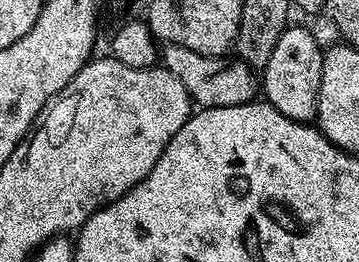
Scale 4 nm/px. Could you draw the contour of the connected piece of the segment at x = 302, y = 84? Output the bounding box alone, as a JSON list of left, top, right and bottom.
[260,24,324,122]

